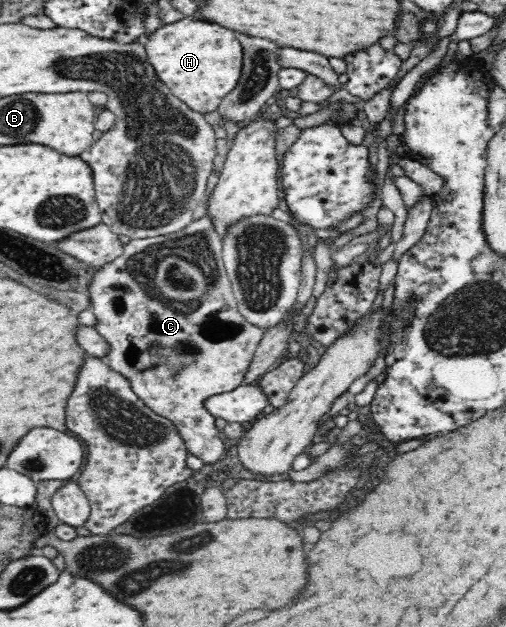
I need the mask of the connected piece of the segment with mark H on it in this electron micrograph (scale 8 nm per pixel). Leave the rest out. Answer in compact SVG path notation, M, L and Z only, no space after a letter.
M186 16L165 25L146 43L149 60L165 86L189 109L203 114L215 112L232 93L243 74L244 48L235 32L215 22Z

